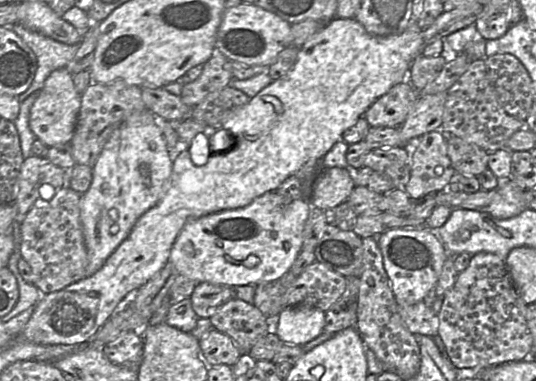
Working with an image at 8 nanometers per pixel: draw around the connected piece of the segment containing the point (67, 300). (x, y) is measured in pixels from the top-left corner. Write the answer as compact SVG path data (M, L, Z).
M336 17L326 24L300 48L297 62L286 76L274 80L235 115L221 122L220 128L232 135L233 144L209 155L206 163L201 166L192 162L188 149L181 151L173 161L169 186L161 200L137 220L129 236L96 273L59 291L43 294L23 330L23 338L45 346L88 344L116 309L169 261L172 246L190 219L245 207L264 193L275 191L307 163L321 163L324 155L341 140L346 129L362 118L380 97L406 81L412 61L422 49L422 39L419 36L422 29L424 28L413 21L399 35L380 37L369 34L356 19Z

